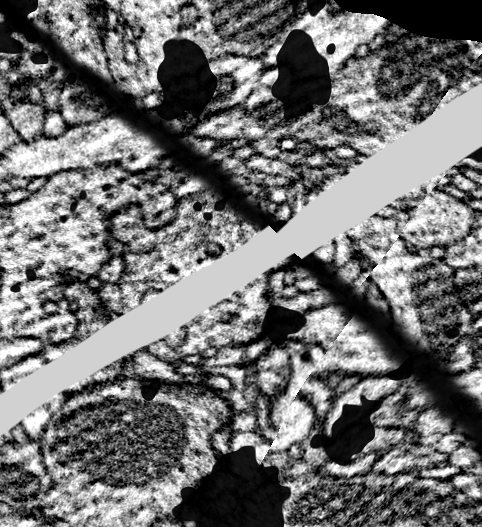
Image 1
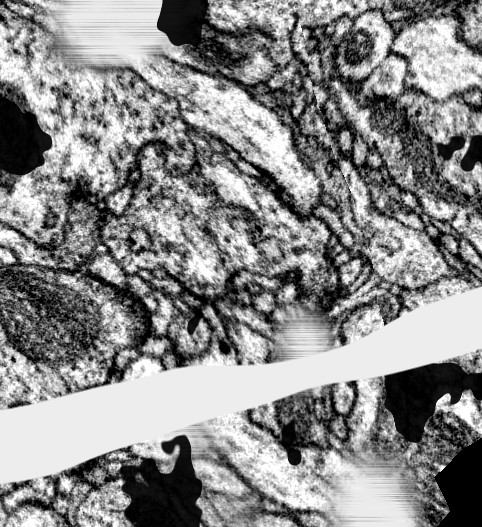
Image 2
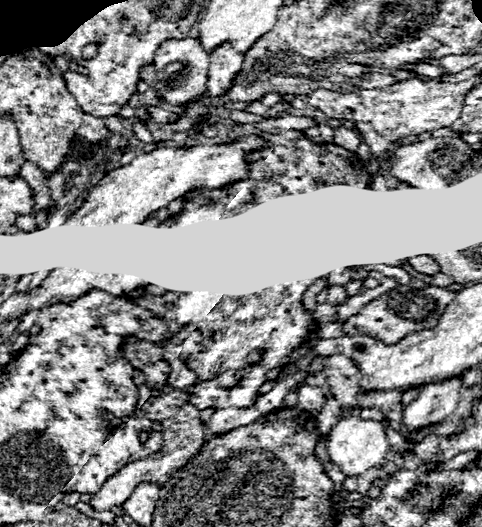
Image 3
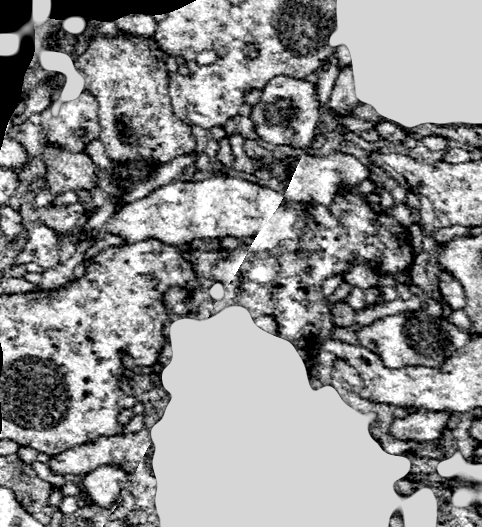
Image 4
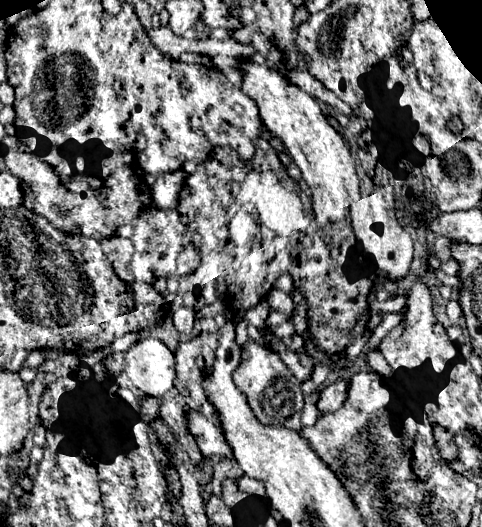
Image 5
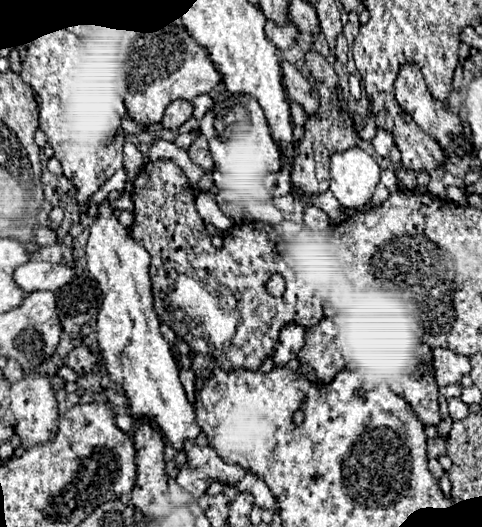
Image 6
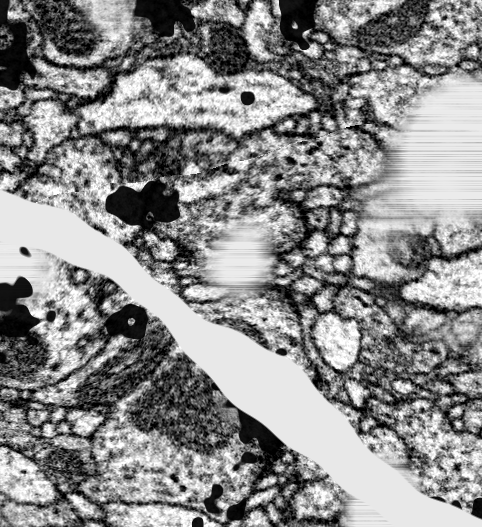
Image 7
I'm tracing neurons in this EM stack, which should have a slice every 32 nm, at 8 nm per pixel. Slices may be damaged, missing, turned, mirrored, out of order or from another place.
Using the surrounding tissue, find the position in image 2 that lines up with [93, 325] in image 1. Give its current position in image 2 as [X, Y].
[77, 248]

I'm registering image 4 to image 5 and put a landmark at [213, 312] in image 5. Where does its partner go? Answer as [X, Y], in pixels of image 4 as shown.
[321, 358]

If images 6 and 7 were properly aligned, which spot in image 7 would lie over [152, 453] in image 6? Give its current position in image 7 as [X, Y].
[75, 83]

